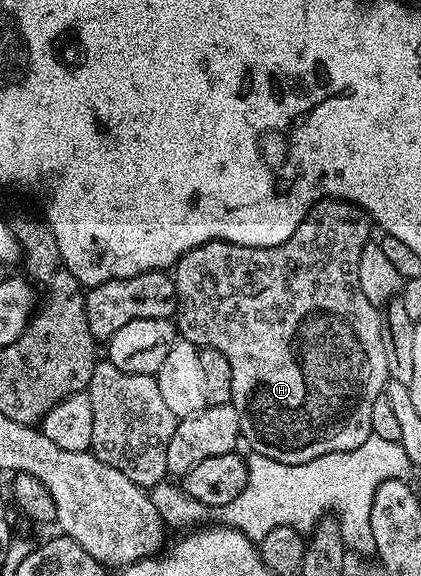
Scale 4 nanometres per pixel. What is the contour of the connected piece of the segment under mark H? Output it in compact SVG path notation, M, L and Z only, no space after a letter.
M323 198L321 202L316 202L314 207L304 216L304 220L300 224L300 228L296 228L296 232L292 232L289 242L280 244L279 246L241 246L240 244L232 244L231 242L209 242L208 244L200 244L196 248L192 248L185 254L178 263L172 268L172 277L176 284L176 292L178 293L178 312L176 315L176 330L180 335L181 341L191 342L193 346L199 348L207 346L208 348L216 348L216 352L221 352L226 359L228 365L232 367L232 396L230 401L236 408L236 412L240 416L240 428L242 429L241 441L246 442L251 447L253 453L260 456L268 456L268 460L276 460L280 464L304 464L308 460L316 460L320 456L328 456L332 452L352 452L352 448L360 448L360 444L364 444L364 440L368 440L372 436L372 407L376 405L376 400L383 397L387 382L390 381L390 373L388 372L388 359L384 356L384 340L382 339L382 316L379 307L372 305L368 300L368 296L364 296L364 291L360 289L360 252L364 252L364 244L371 241L372 223L370 215L360 207L352 205L350 202L341 202L338 198Z

